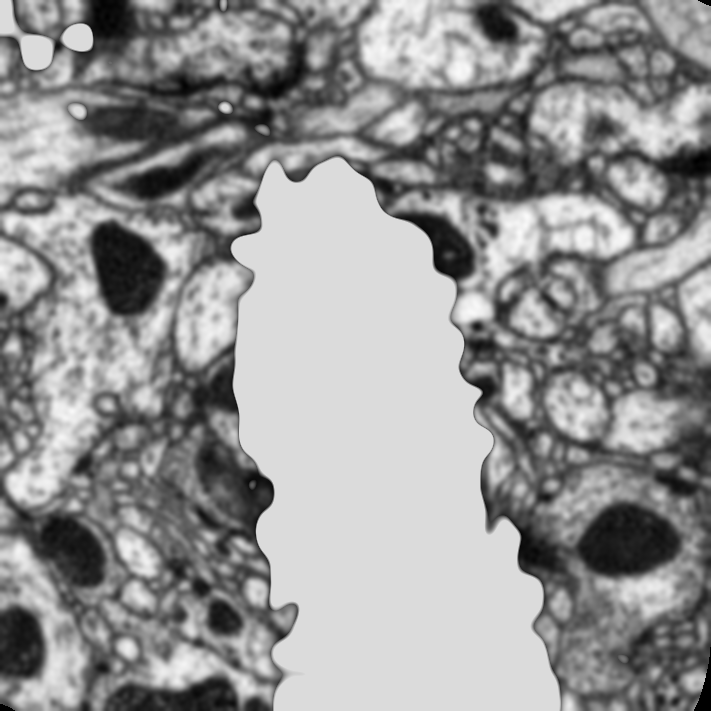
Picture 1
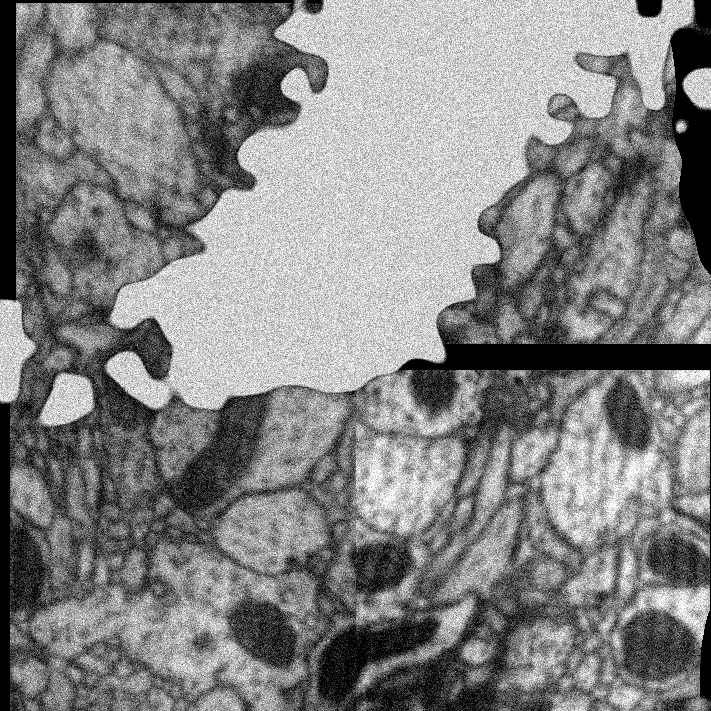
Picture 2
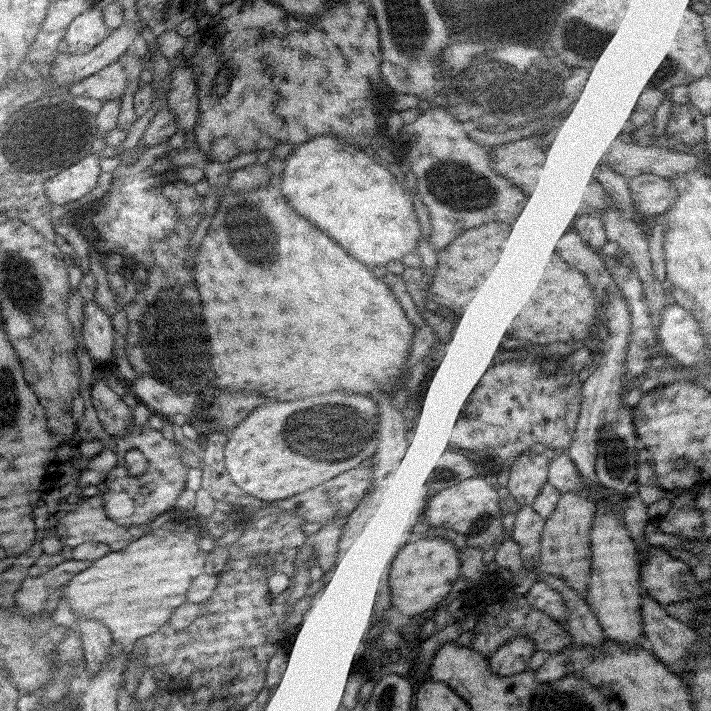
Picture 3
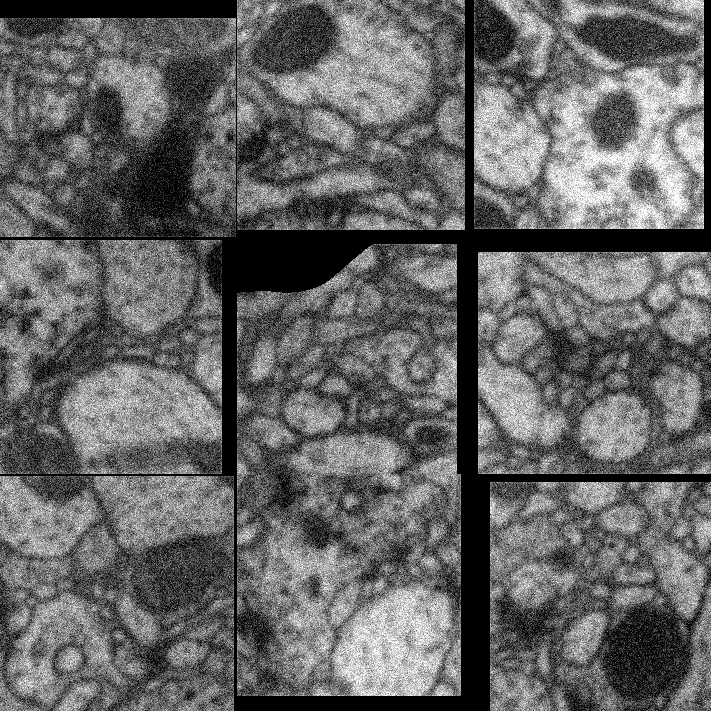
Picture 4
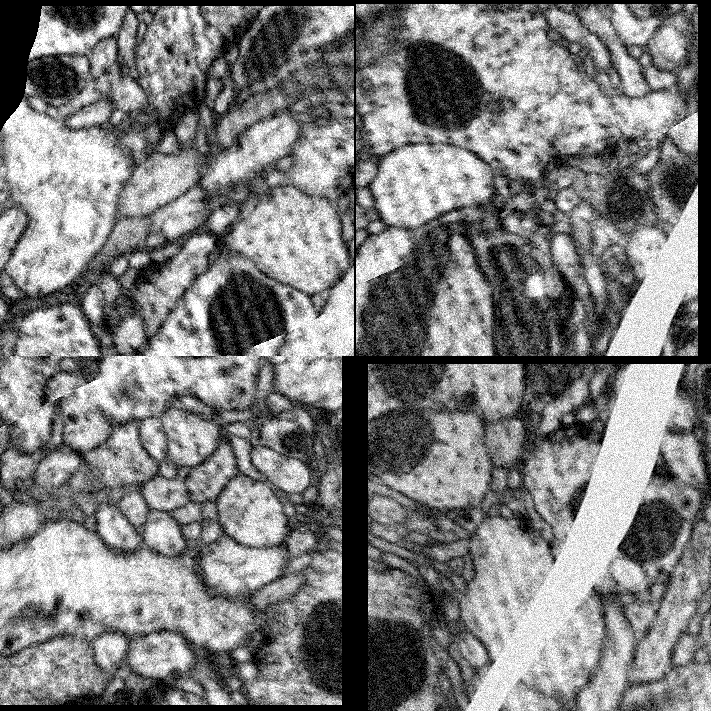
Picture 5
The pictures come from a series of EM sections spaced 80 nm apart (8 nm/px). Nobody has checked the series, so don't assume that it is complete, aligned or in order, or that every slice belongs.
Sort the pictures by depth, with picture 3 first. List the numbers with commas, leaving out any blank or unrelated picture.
3, 4, 2, 1, 5

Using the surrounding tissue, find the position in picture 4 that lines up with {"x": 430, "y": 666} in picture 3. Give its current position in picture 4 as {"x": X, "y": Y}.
{"x": 519, "y": 430}

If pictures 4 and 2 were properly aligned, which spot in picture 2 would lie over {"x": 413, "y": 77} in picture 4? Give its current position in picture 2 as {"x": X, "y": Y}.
{"x": 573, "y": 533}

